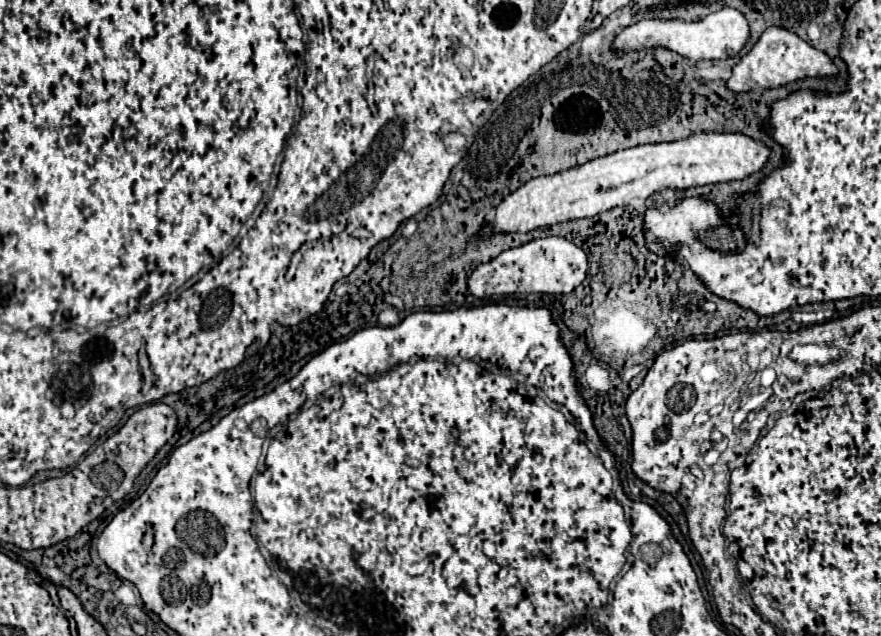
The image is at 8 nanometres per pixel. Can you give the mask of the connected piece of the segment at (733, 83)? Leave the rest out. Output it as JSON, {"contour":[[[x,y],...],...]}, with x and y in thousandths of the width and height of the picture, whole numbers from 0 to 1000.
{"contour":[[[874,41],[865,50],[856,75],[847,88],[842,88],[840,97],[831,107],[831,119],[826,123],[824,135],[831,145],[849,145],[860,138],[883,138],[915,119],[942,119],[942,116],[949,116],[949,104],[935,82],[926,79],[922,69],[913,66],[892,44]]]}

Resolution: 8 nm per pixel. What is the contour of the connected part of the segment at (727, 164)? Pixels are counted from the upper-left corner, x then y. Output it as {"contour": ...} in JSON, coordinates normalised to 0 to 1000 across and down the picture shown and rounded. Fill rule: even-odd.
{"contour":[[[790,211],[779,220],[758,226],[733,226],[724,233],[701,236],[692,245],[670,252],[647,267],[613,277],[597,286],[588,302],[581,302],[563,327],[563,343],[545,368],[556,365],[599,365],[631,349],[654,343],[672,343],[699,324],[733,314],[754,296],[788,296],[799,289],[842,283],[860,270],[872,252],[874,236],[844,211]]]}

